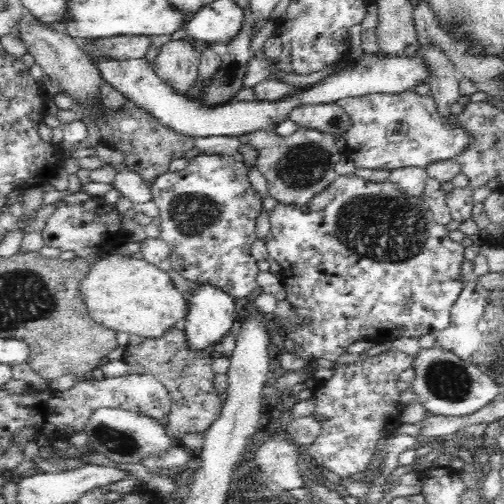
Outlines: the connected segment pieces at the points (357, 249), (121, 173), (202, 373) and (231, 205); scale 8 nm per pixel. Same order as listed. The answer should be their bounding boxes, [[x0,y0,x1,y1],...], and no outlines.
[[262,174,465,362],[112,161,153,204],[123,325,224,444],[154,154,263,298]]

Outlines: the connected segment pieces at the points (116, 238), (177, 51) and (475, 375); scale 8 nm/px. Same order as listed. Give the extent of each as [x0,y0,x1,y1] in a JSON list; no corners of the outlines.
[[41,190,128,259],[152,40,199,94],[410,345,499,417]]

